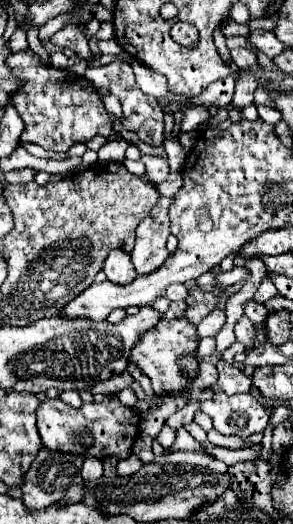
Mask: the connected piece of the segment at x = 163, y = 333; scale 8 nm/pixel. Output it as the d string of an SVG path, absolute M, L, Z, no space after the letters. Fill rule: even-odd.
M180 317L174 321L160 321L154 329L144 333L144 337L138 341L136 349L132 349L132 361L152 379L152 389L156 395L184 391L186 373L180 367L180 359L186 355L196 355L198 341L200 341L200 337L196 333L196 327L186 317Z

